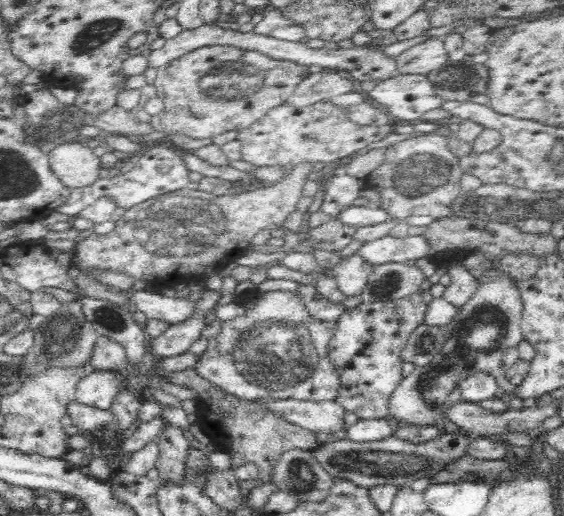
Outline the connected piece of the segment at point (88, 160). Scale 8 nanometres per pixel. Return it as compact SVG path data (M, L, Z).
M57 142L57 147L48 153L48 158L55 176L71 190L89 186L99 178L102 164L94 154L92 142Z

